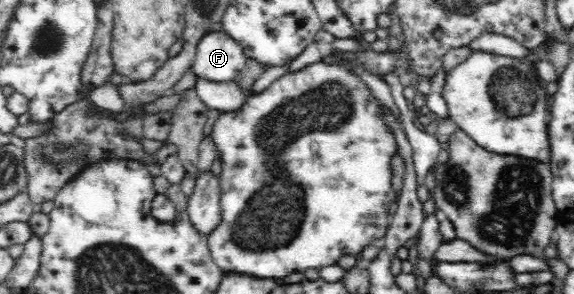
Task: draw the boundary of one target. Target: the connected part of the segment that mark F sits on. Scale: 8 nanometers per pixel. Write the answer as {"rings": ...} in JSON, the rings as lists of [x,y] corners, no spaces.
{"rings":[[[225,31],[208,32],[198,42],[191,70],[201,79],[229,82],[243,70],[248,56]]]}

